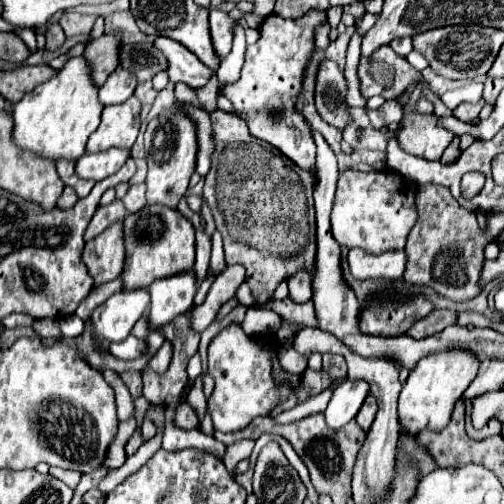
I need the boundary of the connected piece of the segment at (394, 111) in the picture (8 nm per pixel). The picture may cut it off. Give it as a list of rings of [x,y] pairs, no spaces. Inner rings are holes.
[[[390,99],[390,101],[386,101],[380,109],[370,111],[368,117],[370,117],[374,129],[382,129],[382,125],[398,123],[398,121],[402,119],[402,105],[398,105],[396,99]]]

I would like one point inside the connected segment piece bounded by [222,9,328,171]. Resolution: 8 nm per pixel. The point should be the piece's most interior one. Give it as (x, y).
(265, 96)

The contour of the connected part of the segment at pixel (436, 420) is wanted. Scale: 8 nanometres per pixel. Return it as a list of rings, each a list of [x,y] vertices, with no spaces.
[[[446,351],[446,353],[430,353],[428,357],[420,359],[418,365],[410,371],[400,397],[398,397],[398,421],[400,427],[410,435],[416,437],[420,431],[434,429],[440,431],[450,423],[454,403],[462,397],[462,393],[472,383],[474,375],[478,373],[478,359],[470,355],[470,351]]]

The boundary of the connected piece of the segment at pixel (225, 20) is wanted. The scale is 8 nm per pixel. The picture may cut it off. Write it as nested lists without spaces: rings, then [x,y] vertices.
[[[218,9],[210,11],[210,37],[212,37],[214,53],[218,55],[218,59],[224,59],[230,53],[232,27],[234,27],[234,19],[230,19],[228,13]]]

